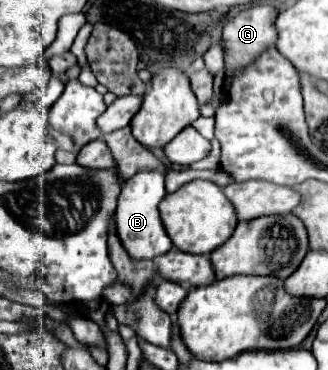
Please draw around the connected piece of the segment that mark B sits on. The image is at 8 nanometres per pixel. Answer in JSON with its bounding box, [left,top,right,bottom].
[115,171,173,259]

